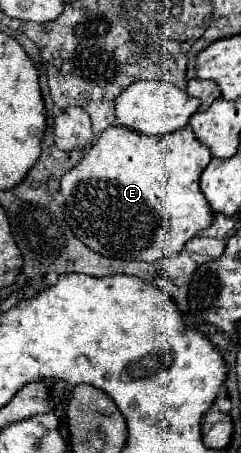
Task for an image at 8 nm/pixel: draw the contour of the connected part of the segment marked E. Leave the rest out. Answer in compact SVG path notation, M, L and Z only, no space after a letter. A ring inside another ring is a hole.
M109 126L99 138L97 142L85 152L81 154L81 160L77 162L77 166L73 166L71 170L67 170L61 178L61 194L65 198L65 220L69 224L69 228L73 230L75 236L81 238L81 242L85 246L89 246L93 252L97 254L103 254L103 256L109 256L109 258L121 258L121 260L143 260L143 262L155 262L155 260L161 260L165 256L171 256L171 254L177 254L183 250L185 242L195 236L197 232L201 232L203 228L207 228L211 222L213 222L213 212L205 200L205 196L201 194L199 190L199 176L201 172L205 170L205 166L209 164L211 160L211 152L207 148L203 148L197 140L195 140L195 134L189 126L173 132L173 134L163 134L163 136L147 136L147 134L139 134L135 130L129 130L129 128L123 128L123 126ZM151 216L157 216L155 224L153 222L147 222Z

